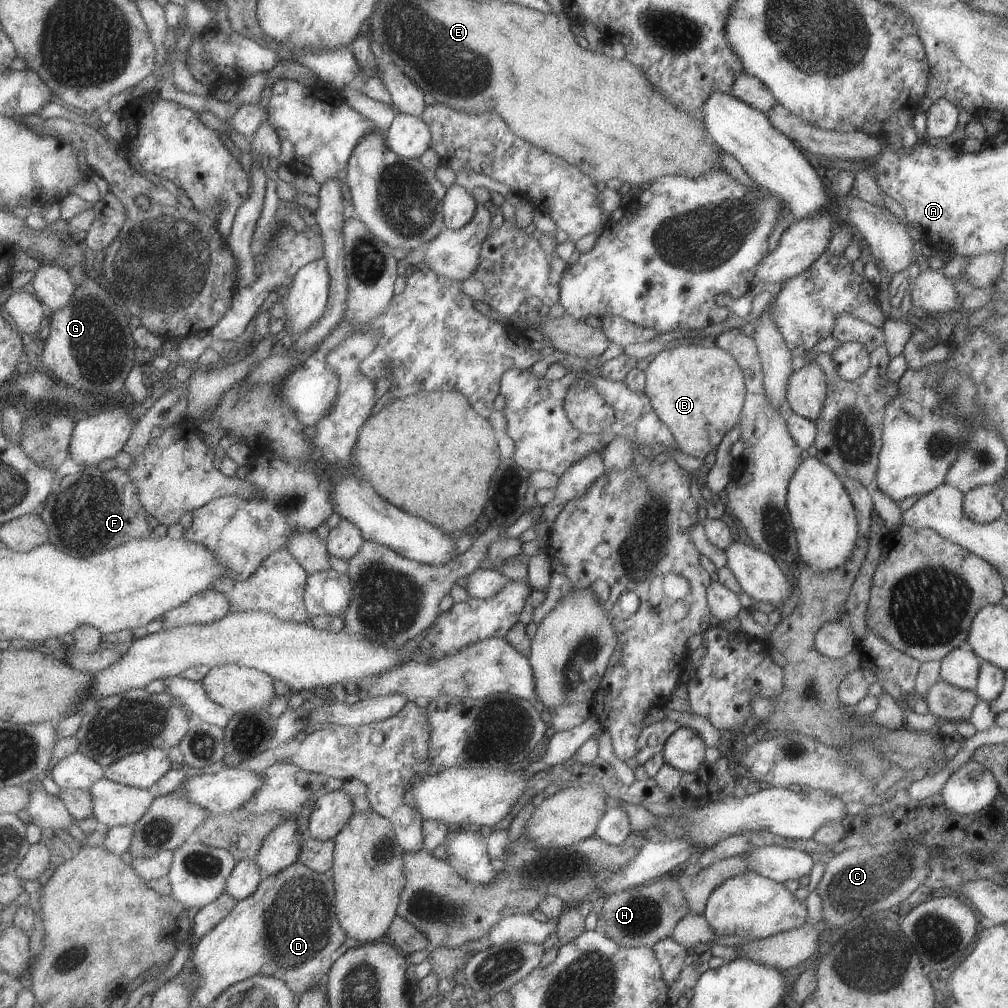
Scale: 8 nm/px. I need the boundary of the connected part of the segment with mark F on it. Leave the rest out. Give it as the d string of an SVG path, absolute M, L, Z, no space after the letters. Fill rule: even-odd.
M100 466L86 467L67 475L56 484L41 516L52 530L51 543L82 558L114 550L135 538L150 538L156 529L148 522L150 512L143 504L140 488L132 480L132 472L124 468L106 471Z

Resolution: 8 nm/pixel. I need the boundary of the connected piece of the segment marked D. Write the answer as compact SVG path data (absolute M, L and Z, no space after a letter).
M298 862L280 872L280 874L272 874L272 876L265 877L256 894L249 896L248 898L240 901L240 904L236 907L236 910L232 912L230 916L218 928L215 928L205 936L203 939L196 940L196 952L194 952L194 958L192 958L190 965L194 966L194 970L198 972L198 986L196 986L196 1000L195 1005L202 1005L213 1007L217 1000L227 991L228 988L232 988L235 984L240 984L249 978L254 976L276 976L276 978L282 978L286 980L288 984L292 986L292 989L299 994L300 998L302 994L306 994L310 988L318 988L320 984L328 985L330 982L331 970L335 966L334 952L338 952L344 942L348 940L349 934L347 929L344 928L340 922L340 916L338 912L338 892L336 886L336 880L334 879L334 873L322 873L312 870L308 864Z

